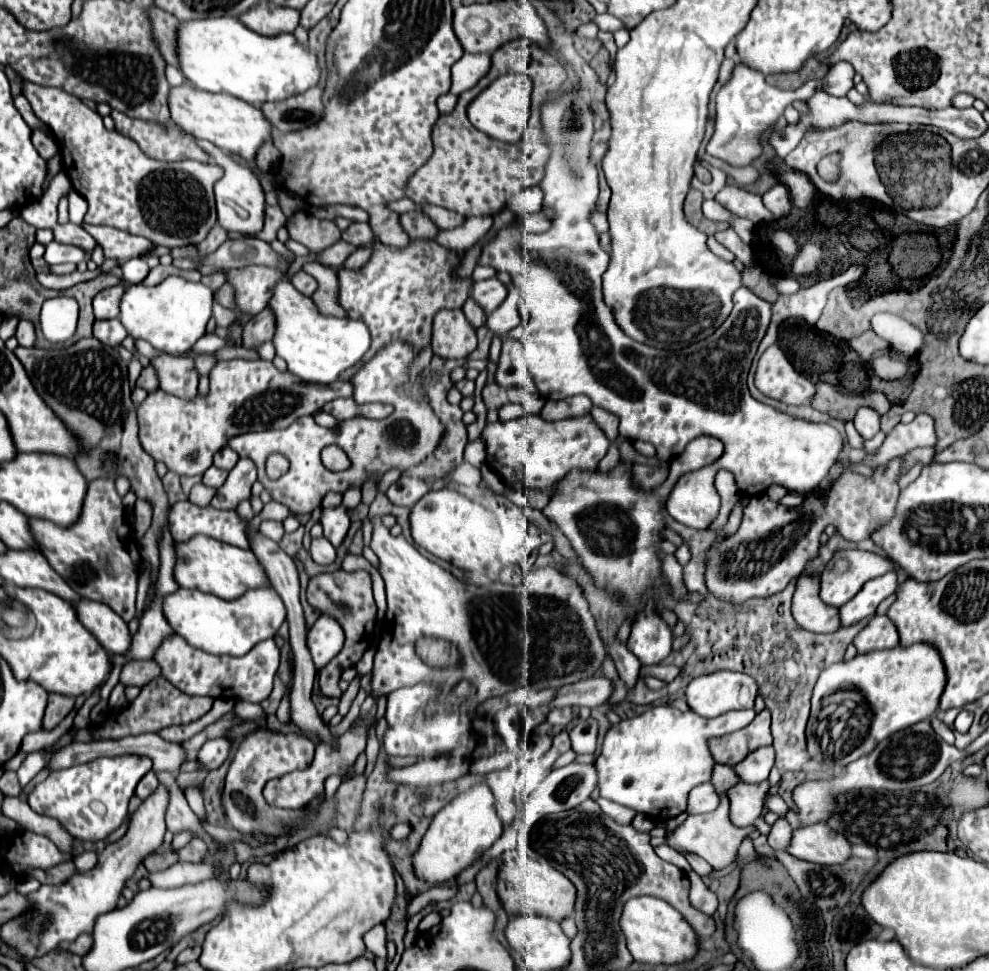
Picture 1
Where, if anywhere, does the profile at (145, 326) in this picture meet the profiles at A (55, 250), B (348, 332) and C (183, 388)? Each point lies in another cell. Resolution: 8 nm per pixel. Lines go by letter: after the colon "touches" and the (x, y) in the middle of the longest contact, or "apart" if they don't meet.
A: apart
B: apart
C: touches (172, 354)

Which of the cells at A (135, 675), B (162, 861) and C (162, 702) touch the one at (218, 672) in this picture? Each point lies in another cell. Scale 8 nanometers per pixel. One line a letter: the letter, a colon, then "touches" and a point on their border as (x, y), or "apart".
A: touches (157, 665)
B: apart
C: touches (184, 691)

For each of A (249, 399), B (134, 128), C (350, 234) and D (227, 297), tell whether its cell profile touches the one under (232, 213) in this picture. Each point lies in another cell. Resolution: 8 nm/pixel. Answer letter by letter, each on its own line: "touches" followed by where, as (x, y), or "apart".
A: apart
B: touches (208, 155)
C: apart
D: apart

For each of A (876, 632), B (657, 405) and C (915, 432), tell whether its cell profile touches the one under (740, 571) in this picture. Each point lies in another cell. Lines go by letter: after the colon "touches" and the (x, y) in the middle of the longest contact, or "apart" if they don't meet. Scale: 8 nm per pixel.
A: apart
B: touches (756, 493)
C: touches (887, 461)

